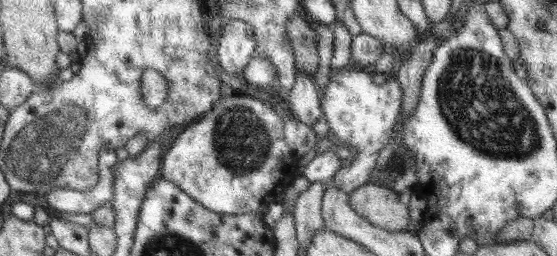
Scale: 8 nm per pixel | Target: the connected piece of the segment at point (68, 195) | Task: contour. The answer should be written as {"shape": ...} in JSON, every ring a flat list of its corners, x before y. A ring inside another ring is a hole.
{"shape":[[102,148,99,153,99,180,96,186,88,190,56,189,44,194,48,202,48,210,66,211,70,213,90,213,106,202,110,202,114,195,114,169,119,163,113,149]]}

